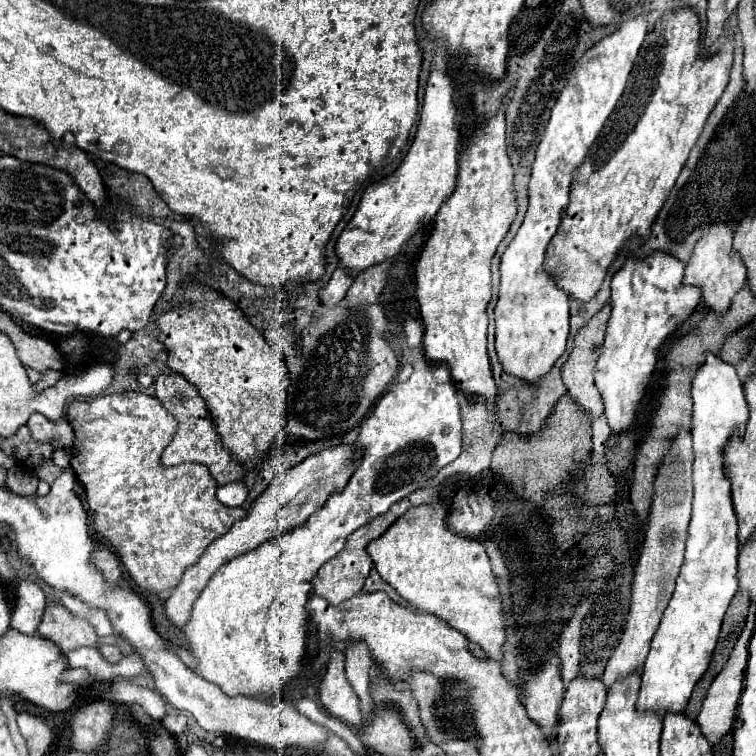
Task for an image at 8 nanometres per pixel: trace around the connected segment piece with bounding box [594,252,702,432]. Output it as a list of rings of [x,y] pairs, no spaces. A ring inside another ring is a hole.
[[[650,252],[646,258],[628,256],[624,266],[612,276],[612,316],[594,374],[612,432],[624,432],[632,426],[640,398],[656,368],[658,350],[692,314],[702,296],[700,288],[684,286],[682,278],[684,264],[676,256],[670,256],[670,252]]]

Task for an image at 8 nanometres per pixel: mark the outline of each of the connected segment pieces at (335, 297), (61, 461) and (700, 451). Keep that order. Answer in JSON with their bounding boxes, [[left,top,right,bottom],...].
[[320,266,354,306],[52,448,72,470],[638,352,748,716]]

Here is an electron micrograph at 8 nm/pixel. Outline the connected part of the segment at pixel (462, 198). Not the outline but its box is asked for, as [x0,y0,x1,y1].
[416,110,516,404]

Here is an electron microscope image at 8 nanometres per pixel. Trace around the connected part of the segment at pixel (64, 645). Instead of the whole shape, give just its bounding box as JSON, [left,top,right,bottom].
[38,602,98,650]

